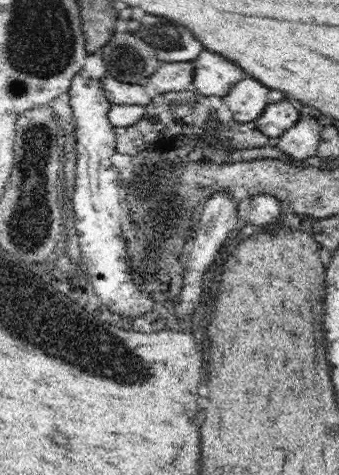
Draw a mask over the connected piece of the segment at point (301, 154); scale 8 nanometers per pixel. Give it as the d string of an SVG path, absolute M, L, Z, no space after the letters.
M312 115L301 116L294 126L279 136L277 147L292 161L307 162L310 156L317 156L317 146L323 128Z

